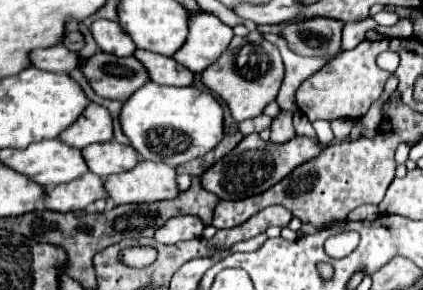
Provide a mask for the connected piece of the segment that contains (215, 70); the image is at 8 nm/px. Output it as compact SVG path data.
M249 31L245 37L233 37L221 57L201 71L201 83L227 103L233 121L239 123L263 113L265 105L277 97L283 75L285 67L279 49L265 41L259 31Z

